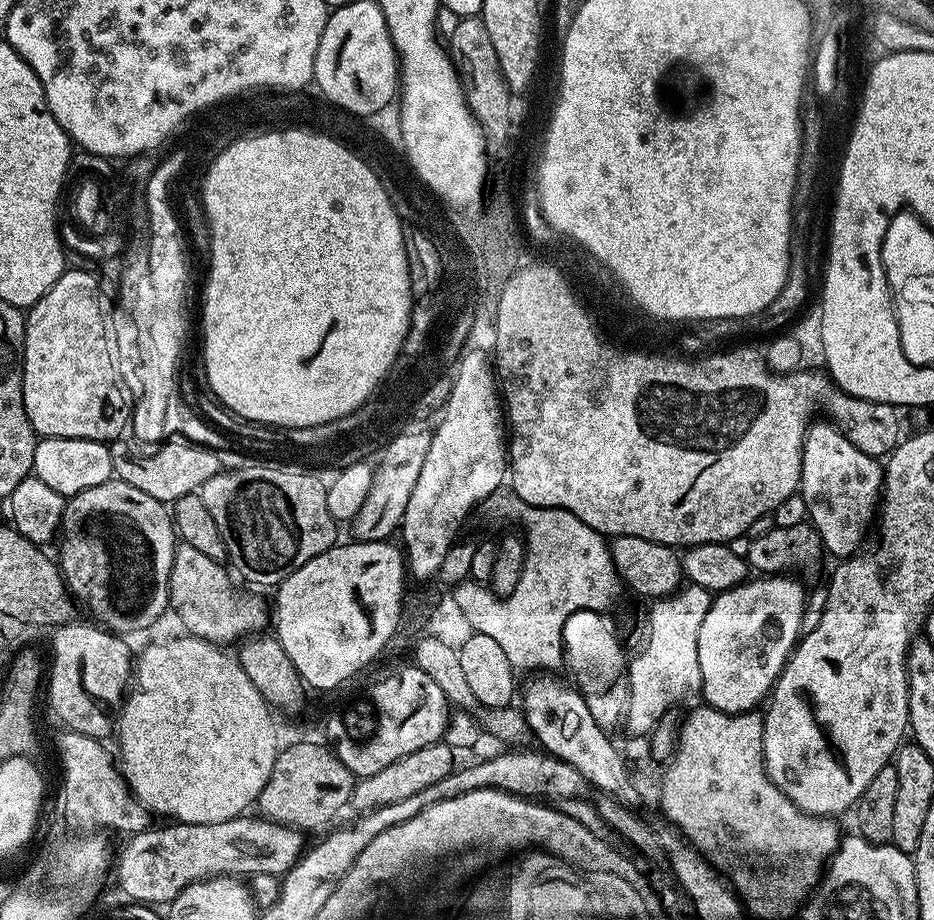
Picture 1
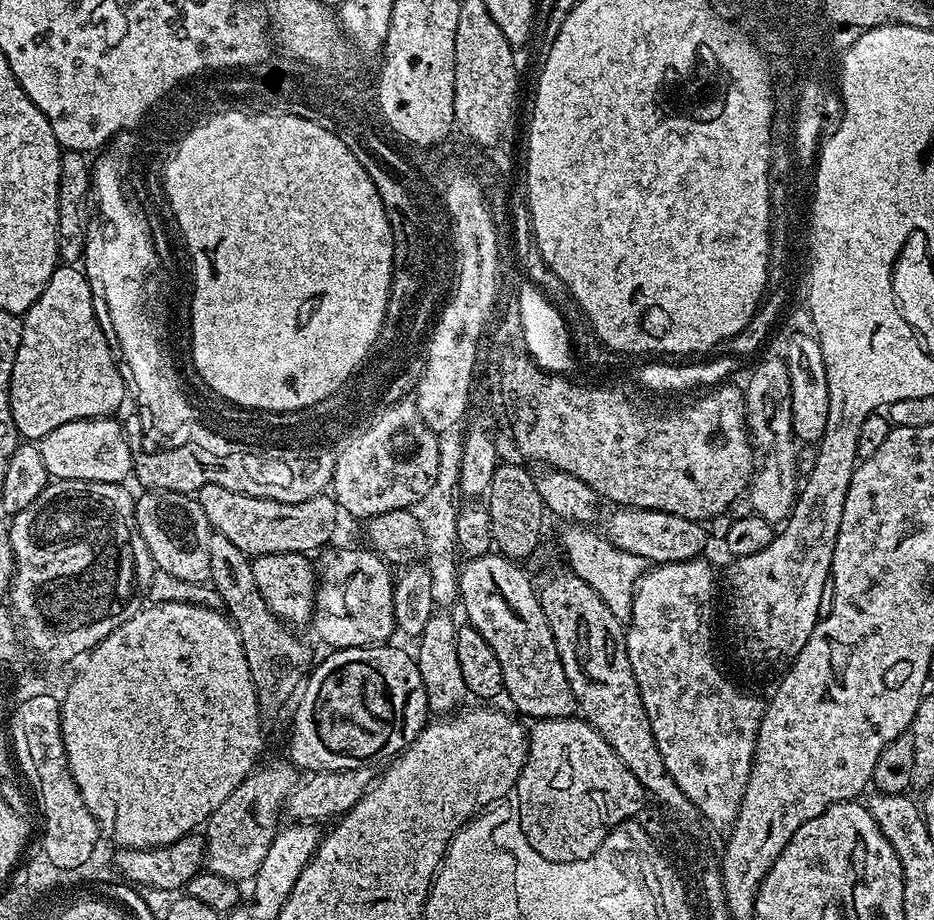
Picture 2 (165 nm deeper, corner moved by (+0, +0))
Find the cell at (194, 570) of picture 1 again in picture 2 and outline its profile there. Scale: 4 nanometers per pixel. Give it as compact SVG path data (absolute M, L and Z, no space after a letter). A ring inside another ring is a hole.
M144 490L141 493L141 496L137 495L135 497L136 525L150 550L153 565L159 571L174 574L174 578L182 578L185 582L205 583L210 574L210 546L208 545L208 539L214 532L208 523L206 514L202 510L199 499L187 492Z

